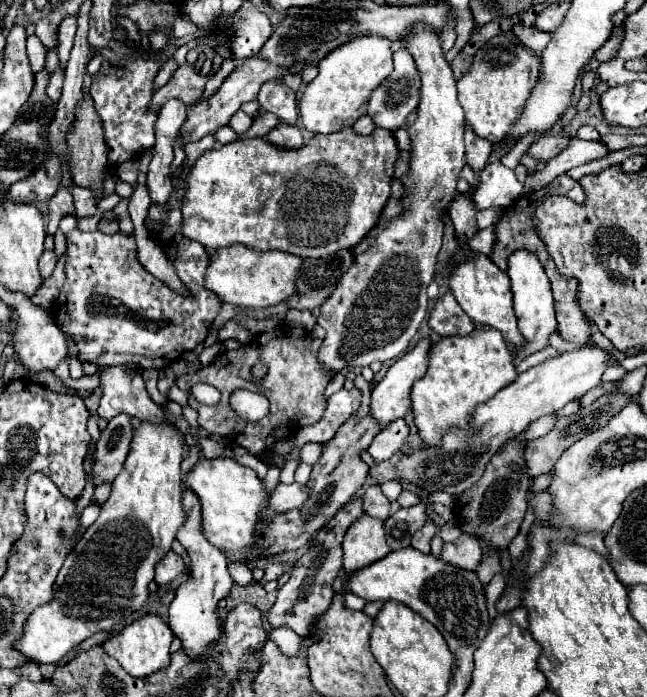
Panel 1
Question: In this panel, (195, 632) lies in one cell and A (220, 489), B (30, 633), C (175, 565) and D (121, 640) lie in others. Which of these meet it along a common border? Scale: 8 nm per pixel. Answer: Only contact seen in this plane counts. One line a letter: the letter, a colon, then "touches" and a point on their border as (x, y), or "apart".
A: touches (202, 519)
B: touches (184, 513)
C: touches (182, 579)
D: touches (171, 628)

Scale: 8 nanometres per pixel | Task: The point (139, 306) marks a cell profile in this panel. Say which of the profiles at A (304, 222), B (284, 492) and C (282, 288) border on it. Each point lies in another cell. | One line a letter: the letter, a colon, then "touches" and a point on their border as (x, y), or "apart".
A: touches (182, 203)
B: apart
C: touches (204, 281)

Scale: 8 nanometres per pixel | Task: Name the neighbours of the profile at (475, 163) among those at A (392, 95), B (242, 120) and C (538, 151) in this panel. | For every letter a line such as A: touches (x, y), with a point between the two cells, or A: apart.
A: apart
B: apart
C: apart

